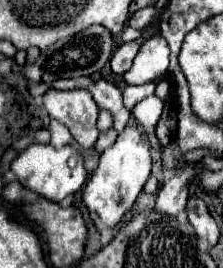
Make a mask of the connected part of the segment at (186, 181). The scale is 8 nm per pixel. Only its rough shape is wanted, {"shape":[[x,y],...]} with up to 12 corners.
{"shape":[[194,165],[160,187],[154,211],[176,215],[186,207]]}

